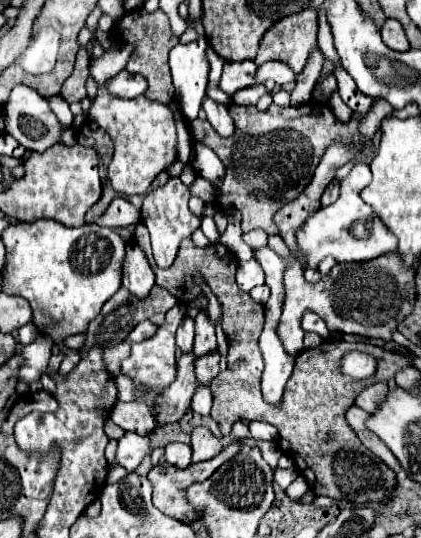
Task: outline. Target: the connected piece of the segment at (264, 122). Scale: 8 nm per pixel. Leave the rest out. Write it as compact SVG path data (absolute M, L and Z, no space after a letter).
M308 102L302 108L282 108L272 104L266 112L260 112L256 106L230 104L230 116L236 124L230 138L218 136L208 120L186 120L192 138L210 146L226 166L226 176L216 186L216 202L222 212L240 212L242 232L262 228L268 234L278 234L272 220L274 212L306 188L332 140L354 138L358 134L364 114L354 112L348 122L340 122L326 104Z

